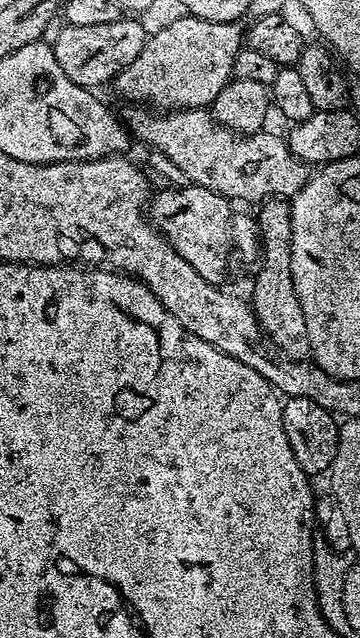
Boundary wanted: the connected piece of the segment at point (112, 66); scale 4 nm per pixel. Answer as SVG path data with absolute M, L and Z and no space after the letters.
M121 19L114 23L97 23L94 27L74 27L64 25L56 41L51 42L54 55L58 59L58 67L66 71L66 75L74 83L85 87L97 87L111 82L142 51L146 40L146 32L136 19Z

